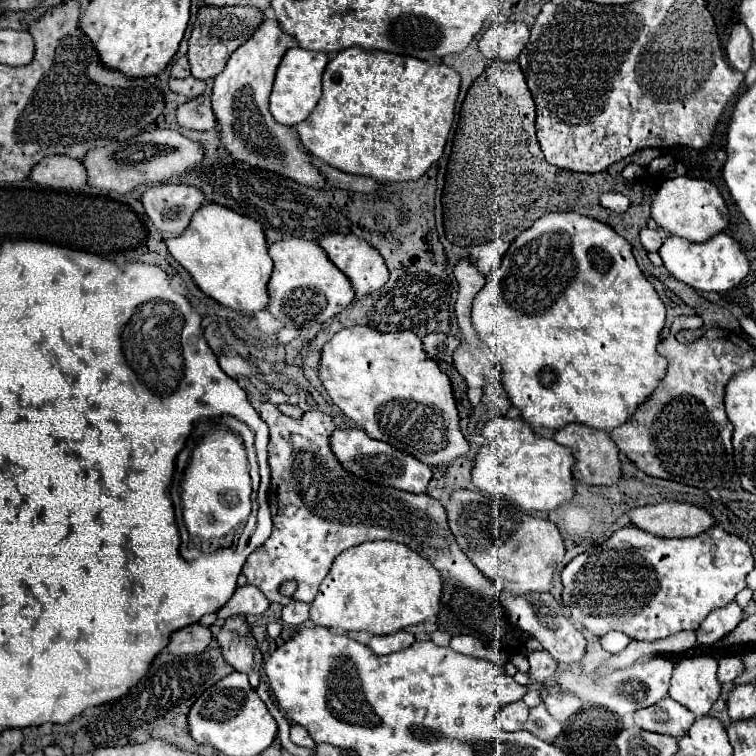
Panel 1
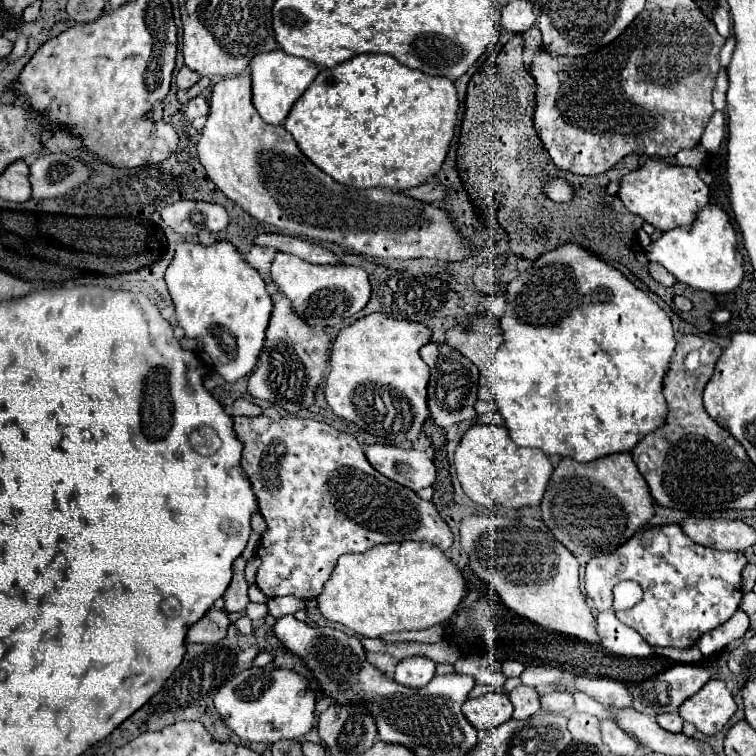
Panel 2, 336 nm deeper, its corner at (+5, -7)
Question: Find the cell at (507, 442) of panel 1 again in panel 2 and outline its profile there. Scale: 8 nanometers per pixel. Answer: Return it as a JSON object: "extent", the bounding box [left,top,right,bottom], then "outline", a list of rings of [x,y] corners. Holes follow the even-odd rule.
{"extent":[454,424,554,508],"outline":[[[494,424],[470,426],[462,436],[460,446],[456,448],[454,464],[458,480],[472,502],[506,508],[538,506],[554,470],[542,450],[516,446],[508,436],[506,426]]]}

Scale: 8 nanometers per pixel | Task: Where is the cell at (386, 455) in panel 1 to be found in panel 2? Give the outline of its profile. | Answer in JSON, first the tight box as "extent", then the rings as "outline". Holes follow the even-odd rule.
{"extent":[364,446,436,492],"outline":[[[364,446],[364,454],[372,468],[376,468],[382,476],[418,492],[428,488],[436,480],[436,468],[426,452],[418,452],[414,448],[404,450],[398,446]]]}

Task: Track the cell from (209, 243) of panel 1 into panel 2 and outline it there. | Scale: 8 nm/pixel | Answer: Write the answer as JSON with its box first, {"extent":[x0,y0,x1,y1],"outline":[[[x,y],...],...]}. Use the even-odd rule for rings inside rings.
{"extent":[166,240,272,382],"outline":[[[218,240],[210,246],[180,242],[166,270],[166,284],[176,306],[178,324],[188,338],[196,338],[202,344],[210,368],[228,382],[250,374],[264,346],[272,300],[266,282],[242,258],[238,248],[228,240]]]}

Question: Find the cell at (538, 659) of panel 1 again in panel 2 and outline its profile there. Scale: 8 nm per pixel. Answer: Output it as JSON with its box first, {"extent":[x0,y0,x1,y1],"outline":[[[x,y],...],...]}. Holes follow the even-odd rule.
{"extent":[510,686,540,720],"outline":[[[518,686],[510,694],[510,700],[514,704],[514,718],[524,720],[530,718],[530,714],[536,714],[540,710],[540,694],[534,686]]]}

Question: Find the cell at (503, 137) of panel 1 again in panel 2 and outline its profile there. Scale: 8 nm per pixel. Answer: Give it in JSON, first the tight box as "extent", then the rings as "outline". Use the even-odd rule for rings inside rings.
{"extent":[456,34,674,306],"outline":[[[522,34],[514,36],[498,56],[484,62],[470,78],[464,100],[466,112],[456,144],[456,166],[468,200],[472,202],[474,210],[484,216],[482,194],[492,198],[494,204],[486,206],[492,206],[496,210],[496,220],[510,238],[508,248],[512,254],[534,260],[536,256],[556,248],[560,242],[578,242],[580,246],[600,254],[616,268],[630,270],[654,294],[658,294],[668,306],[672,306],[674,292],[658,284],[648,274],[646,252],[636,242],[636,230],[642,228],[644,220],[628,212],[626,206],[622,206],[622,216],[616,216],[622,202],[618,196],[606,194],[606,186],[612,180],[620,180],[624,174],[640,166],[638,156],[628,154],[610,172],[598,176],[558,174],[560,170],[554,170],[548,152],[544,150],[540,138],[536,138],[536,130],[532,126],[534,82],[522,62],[522,44]],[[554,176],[564,178],[576,188],[576,196],[568,204],[556,204],[542,192],[542,182]],[[604,202],[608,202],[608,206],[602,206]]]}

